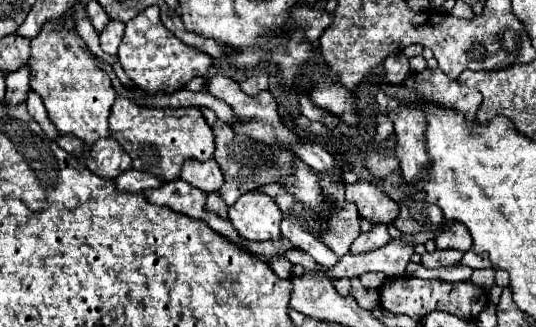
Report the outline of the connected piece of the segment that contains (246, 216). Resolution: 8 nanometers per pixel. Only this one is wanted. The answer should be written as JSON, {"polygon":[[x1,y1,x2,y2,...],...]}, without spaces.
{"polygon":[[263,192,243,194,235,206,229,208,229,220,237,234,245,240,275,240,281,236,279,224,283,214,271,196]]}

